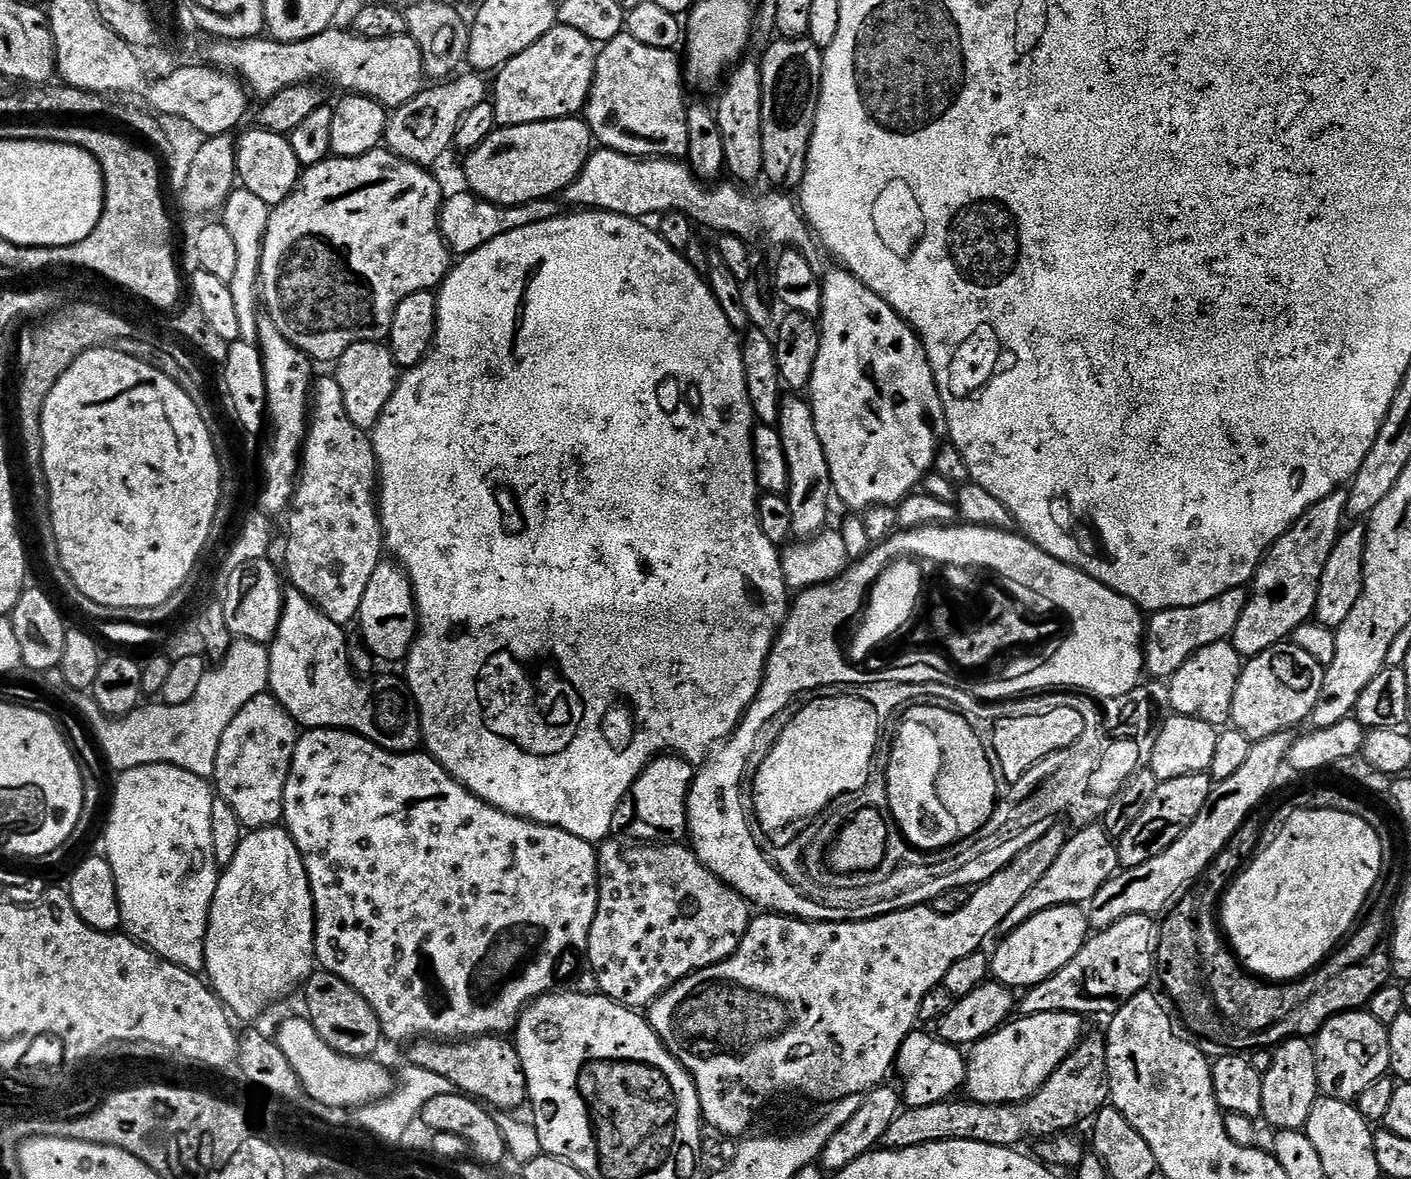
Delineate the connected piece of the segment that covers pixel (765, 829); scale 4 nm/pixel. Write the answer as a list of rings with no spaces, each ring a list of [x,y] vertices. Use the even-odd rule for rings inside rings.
[[[980,522],[927,524],[924,528],[906,528],[903,530],[897,530],[880,543],[873,543],[869,552],[866,553],[862,559],[849,563],[848,568],[845,569],[844,573],[837,577],[836,580],[832,580],[826,584],[818,584],[810,588],[805,588],[795,597],[795,599],[791,601],[788,609],[788,616],[784,619],[784,625],[780,628],[779,632],[776,633],[776,641],[772,644],[772,652],[769,654],[768,664],[764,668],[764,681],[758,690],[755,702],[748,707],[744,717],[740,719],[740,725],[736,728],[736,731],[733,732],[727,740],[723,741],[723,743],[713,751],[712,755],[709,756],[703,764],[699,765],[697,774],[692,779],[692,789],[688,795],[687,830],[687,835],[690,837],[690,840],[692,836],[692,841],[690,841],[692,851],[696,853],[697,858],[701,860],[701,862],[706,865],[723,884],[729,884],[729,886],[732,887],[732,889],[735,890],[742,899],[748,901],[749,905],[756,907],[757,904],[757,906],[760,907],[757,909],[763,910],[765,913],[775,914],[778,916],[794,916],[798,920],[806,920],[809,922],[824,922],[828,920],[827,909],[828,896],[830,896],[830,892],[834,894],[834,892],[866,892],[866,890],[870,890],[870,888],[864,888],[864,890],[844,890],[844,888],[842,888],[842,890],[822,890],[822,894],[820,894],[820,896],[803,896],[803,894],[801,894],[799,890],[797,890],[794,885],[792,885],[792,883],[782,875],[782,873],[780,873],[781,870],[788,870],[794,878],[798,878],[798,870],[796,870],[796,854],[800,854],[800,848],[778,848],[778,846],[782,846],[782,842],[784,842],[784,840],[788,842],[788,838],[792,838],[792,834],[796,834],[796,832],[806,824],[806,820],[808,820],[808,818],[812,818],[812,816],[820,810],[820,806],[824,806],[824,804],[826,804],[834,794],[844,792],[844,790],[852,790],[852,788],[860,788],[860,786],[864,786],[864,784],[870,780],[870,774],[872,774],[872,778],[874,778],[874,784],[884,784],[884,781],[889,776],[888,762],[876,762],[876,764],[872,764],[872,758],[879,758],[880,756],[890,757],[894,754],[894,742],[896,741],[900,729],[908,728],[914,722],[910,718],[910,710],[916,710],[916,706],[918,706],[918,704],[924,704],[926,700],[930,700],[930,694],[932,694],[932,696],[958,696],[958,692],[950,686],[943,686],[942,688],[884,688],[884,692],[852,692],[852,694],[856,694],[856,702],[854,702],[854,698],[852,698],[852,700],[844,700],[846,696],[843,695],[830,695],[830,700],[824,700],[826,704],[824,704],[822,712],[820,712],[820,698],[815,698],[809,704],[802,705],[801,708],[790,717],[788,724],[781,730],[781,736],[778,737],[777,742],[774,743],[773,749],[769,752],[769,756],[766,757],[764,761],[760,762],[758,767],[755,769],[757,772],[756,781],[752,784],[752,808],[756,811],[756,824],[760,827],[760,844],[756,841],[756,836],[752,833],[751,826],[748,825],[748,812],[744,809],[744,792],[740,789],[744,784],[744,775],[746,775],[748,770],[750,770],[750,765],[752,764],[748,759],[748,754],[752,751],[752,744],[755,744],[755,731],[758,730],[760,724],[763,724],[763,722],[768,720],[769,716],[772,716],[773,712],[783,711],[783,706],[788,703],[789,697],[792,697],[793,693],[800,692],[800,689],[812,688],[818,684],[835,683],[838,680],[846,681],[857,679],[857,674],[852,672],[852,669],[847,668],[847,664],[844,664],[844,660],[840,657],[840,651],[836,646],[836,631],[839,631],[840,624],[844,622],[844,619],[848,619],[848,616],[852,616],[852,613],[857,612],[856,608],[859,608],[860,598],[872,590],[872,587],[878,582],[880,575],[887,570],[895,560],[902,560],[905,558],[915,558],[920,562],[929,560],[932,564],[942,564],[942,566],[947,566],[948,568],[953,566],[954,563],[992,565],[992,568],[999,571],[999,576],[1002,576],[1002,586],[1004,586],[1006,590],[1016,590],[1016,602],[1018,602],[1018,598],[1020,598],[1020,608],[1024,608],[1024,610],[1032,612],[1032,620],[1034,620],[1034,626],[1032,626],[1032,629],[1034,631],[1041,631],[1046,634],[1046,626],[1060,626],[1060,608],[1068,609],[1068,612],[1070,612],[1072,616],[1075,616],[1075,636],[1072,638],[1071,642],[1067,643],[1063,651],[1058,651],[1060,656],[1056,656],[1056,664],[1048,664],[1048,668],[1040,668],[1040,672],[1036,672],[1036,676],[1024,676],[1024,680],[1018,680],[1016,684],[1009,686],[993,685],[991,689],[980,692],[979,699],[981,701],[986,700],[984,702],[994,702],[990,700],[998,700],[997,702],[1007,702],[1011,701],[1013,698],[1020,698],[1024,695],[1039,691],[1036,689],[1042,687],[1044,687],[1042,688],[1044,690],[1075,690],[1077,693],[1087,694],[1089,697],[1100,698],[1100,696],[1105,696],[1108,700],[1118,699],[1117,701],[1119,701],[1121,698],[1127,697],[1128,693],[1138,687],[1141,683],[1140,675],[1142,677],[1145,675],[1145,613],[1139,606],[1137,606],[1137,604],[1130,602],[1130,598],[1126,598],[1122,594],[1118,594],[1114,590],[1110,590],[1102,582],[1092,584],[1092,580],[1088,580],[1088,574],[1083,572],[1080,566],[1072,566],[1070,562],[1064,562],[1062,556],[1056,556],[1055,553],[1049,554],[1047,550],[1041,550],[1039,541],[1037,541],[1035,537],[1032,537],[1032,532],[1028,532],[1020,528],[1016,531],[1005,530],[1002,528],[986,528],[983,523]],[[820,714],[822,714],[822,716],[842,716],[842,720],[836,720],[836,718],[834,718],[834,720],[820,720],[820,718],[818,718]]]

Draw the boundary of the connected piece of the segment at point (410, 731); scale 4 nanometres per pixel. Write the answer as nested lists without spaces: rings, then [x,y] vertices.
[[[285,587],[281,621],[278,622],[276,636],[268,648],[268,687],[271,695],[295,718],[301,729],[338,728],[357,732],[359,736],[365,736],[370,742],[391,752],[417,751],[422,744],[420,711],[415,700],[409,695],[407,683],[396,676],[377,675],[373,680],[357,676],[348,660],[350,642],[344,637],[344,632],[345,629],[341,625],[330,622],[330,618],[319,612],[297,588]]]

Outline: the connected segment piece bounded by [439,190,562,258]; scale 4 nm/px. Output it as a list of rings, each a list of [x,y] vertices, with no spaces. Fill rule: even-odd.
[[[471,190],[463,191],[449,195],[440,207],[440,233],[456,258],[469,256],[474,250],[486,246],[486,242],[494,242],[494,238],[510,234],[510,230],[522,230],[522,226],[534,226],[534,222],[546,222],[562,215],[561,201],[556,198],[534,200],[524,205],[495,205]]]

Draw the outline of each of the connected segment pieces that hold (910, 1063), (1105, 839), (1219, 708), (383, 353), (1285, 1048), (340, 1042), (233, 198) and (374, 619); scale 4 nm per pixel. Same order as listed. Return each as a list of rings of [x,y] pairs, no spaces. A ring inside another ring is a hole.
[[[914,1030],[902,1042],[896,1055],[895,1071],[900,1071],[904,1079],[902,1100],[909,1108],[934,1106],[943,1100],[953,1099],[956,1092],[965,1087],[968,1079],[968,1062],[965,1053],[959,1047],[946,1043],[935,1035],[927,1036],[921,1030]]]
[[[1103,826],[1081,828],[1075,834],[1069,835],[1062,854],[1058,854],[1054,866],[1046,870],[1046,878],[1042,878],[1042,882],[1038,882],[1038,886],[1034,886],[1034,890],[1030,890],[1030,894],[1026,894],[1026,898],[1022,898],[1022,902],[1018,902],[1014,910],[1010,910],[1003,927],[1011,930],[1022,926],[1030,918],[1034,918],[1034,914],[1054,906],[1087,905],[1094,898],[1094,894],[1098,894],[1098,890],[1102,890],[1102,886],[1106,886],[1106,882],[1117,875],[1120,859],[1116,853],[1116,845],[1117,841]]]
[[[1229,641],[1202,648],[1169,679],[1173,711],[1179,716],[1196,717],[1217,728],[1225,727],[1231,721],[1234,690],[1243,665],[1242,657]]]
[[[375,340],[352,344],[340,355],[335,368],[334,375],[338,386],[342,386],[342,402],[346,402],[346,414],[350,414],[350,422],[365,430],[375,428],[398,383],[398,365],[392,357],[391,347]]]
[[[1307,1039],[1286,1040],[1272,1052],[1270,1070],[1262,1082],[1262,1120],[1281,1132],[1303,1129],[1310,1118],[1310,1110],[1321,1095],[1316,1065],[1316,1049]]]
[[[321,971],[319,975],[308,977],[302,993],[304,992],[304,1004],[308,1007],[306,1018],[312,1023],[322,1042],[326,1042],[326,1046],[343,1056],[375,1057],[380,1044],[382,1045],[382,1033],[378,1014],[374,1014],[370,1002],[366,1002],[366,998],[362,998],[362,994],[358,994],[350,985],[341,984],[337,976],[325,971]]]
[[[243,186],[235,187],[224,201],[220,212],[221,223],[233,235],[234,246],[237,247],[238,261],[234,278],[229,281],[234,306],[237,307],[240,339],[256,344],[258,342],[258,320],[260,319],[259,273],[261,250],[266,226],[269,224],[271,207],[262,198],[256,197]]]
[[[381,562],[374,570],[374,578],[370,578],[370,586],[366,586],[366,594],[362,594],[362,606],[358,617],[360,632],[364,635],[363,647],[375,656],[377,661],[403,661],[412,649],[418,631],[418,613],[416,596],[412,592],[412,584],[404,569],[395,562]]]

